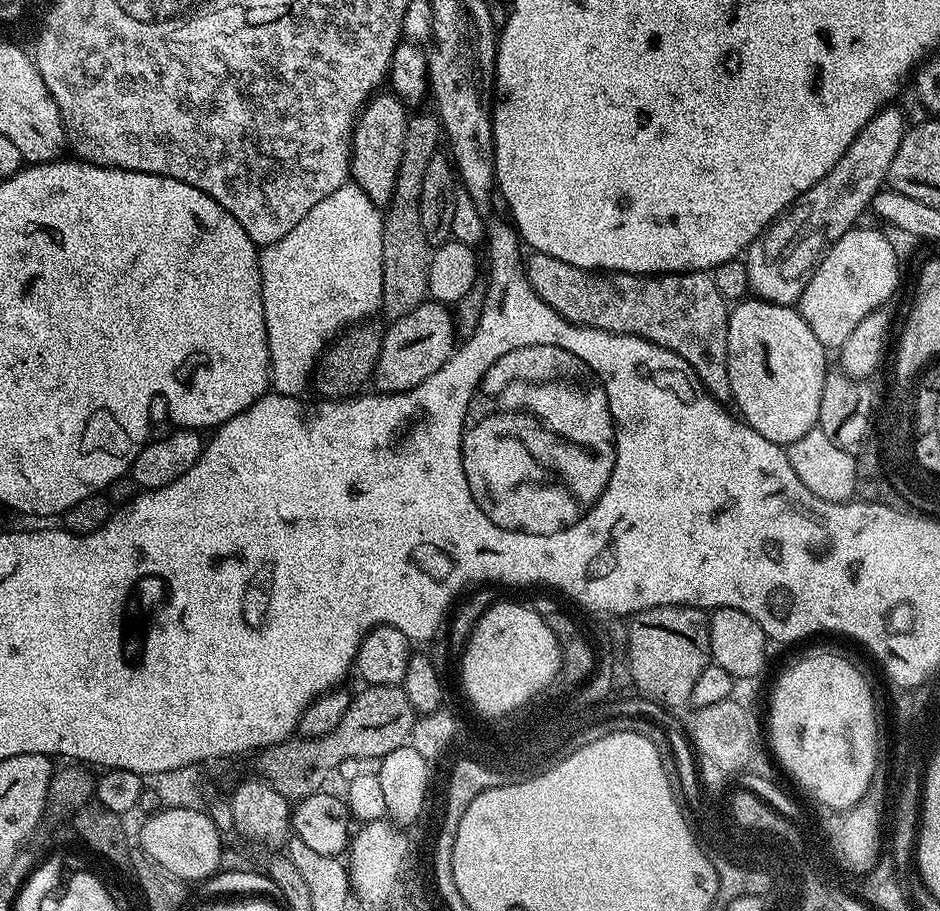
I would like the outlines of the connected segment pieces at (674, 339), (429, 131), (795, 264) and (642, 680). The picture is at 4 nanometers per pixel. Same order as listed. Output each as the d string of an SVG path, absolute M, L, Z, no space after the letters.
M533 251L531 255L532 257L529 260L527 257L526 260L526 271L530 286L553 310L558 314L562 314L562 318L566 318L571 324L581 324L587 328L597 328L598 330L606 330L614 334L626 334L627 336L646 338L650 342L654 342L658 346L662 346L666 350L678 354L678 358L686 361L696 371L700 381L704 383L704 391L708 395L716 397L721 402L727 401L731 397L730 374L728 373L728 314L730 304L729 301L722 298L722 294L718 294L718 286L714 286L714 278L708 272L666 272L650 276L636 276L632 272L606 272L603 270L589 270L579 268L578 266L570 266L570 262L562 262L558 258L550 258L550 254L542 254L537 251Z
M416 110L409 115L406 122L406 138L402 144L402 162L398 166L398 178L396 179L396 185L392 191L392 198L386 205L386 211L384 212L384 233L382 234L382 282L384 283L384 302L382 305L383 315L388 315L389 321L402 318L406 314L410 314L410 310L414 310L419 304L425 303L428 296L428 258L430 255L430 245L428 240L422 234L422 214L420 213L420 195L422 194L422 178L426 174L426 166L430 166L430 158L434 158L438 155L439 146L442 144L442 129L440 126L440 118L436 115L435 111L428 110L428 112L420 112L424 110Z
M896 106L881 108L874 118L866 122L864 129L854 138L854 142L850 142L846 154L838 158L830 174L826 174L818 183L810 186L810 190L803 192L790 207L784 209L779 217L760 233L760 237L748 247L746 253L748 286L753 297L789 306L799 301L800 295L804 293L804 287L810 282L812 271L816 269L819 260L828 253L829 246L842 234L857 227L859 220L856 219L863 212L869 211L876 193L885 187L890 162L894 162L894 154L898 154L898 146L902 142L905 131L904 116Z
M671 604L661 608L651 608L645 612L635 613L628 624L628 659L626 667L632 671L632 680L636 683L639 695L645 700L652 700L661 708L677 710L687 705L692 698L694 682L698 674L706 670L712 660L712 647L708 633L709 617L701 609L686 608L683 604Z

